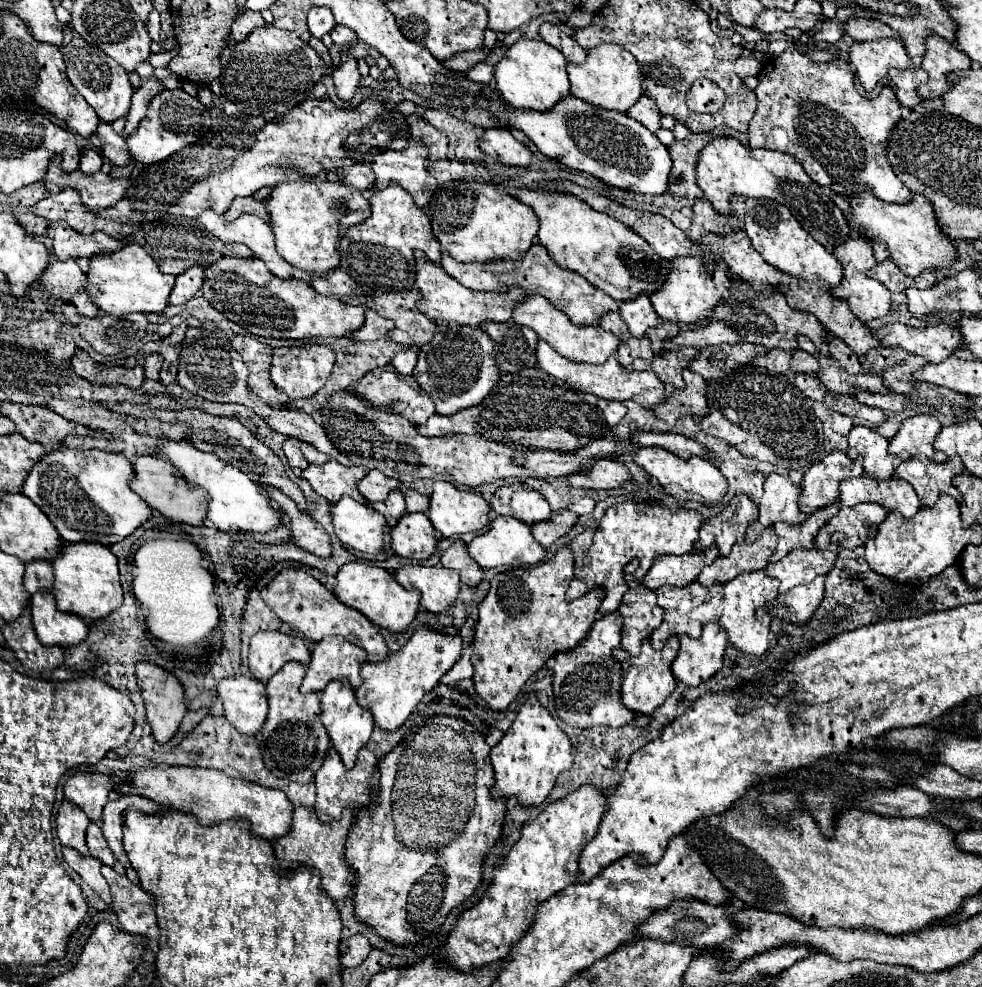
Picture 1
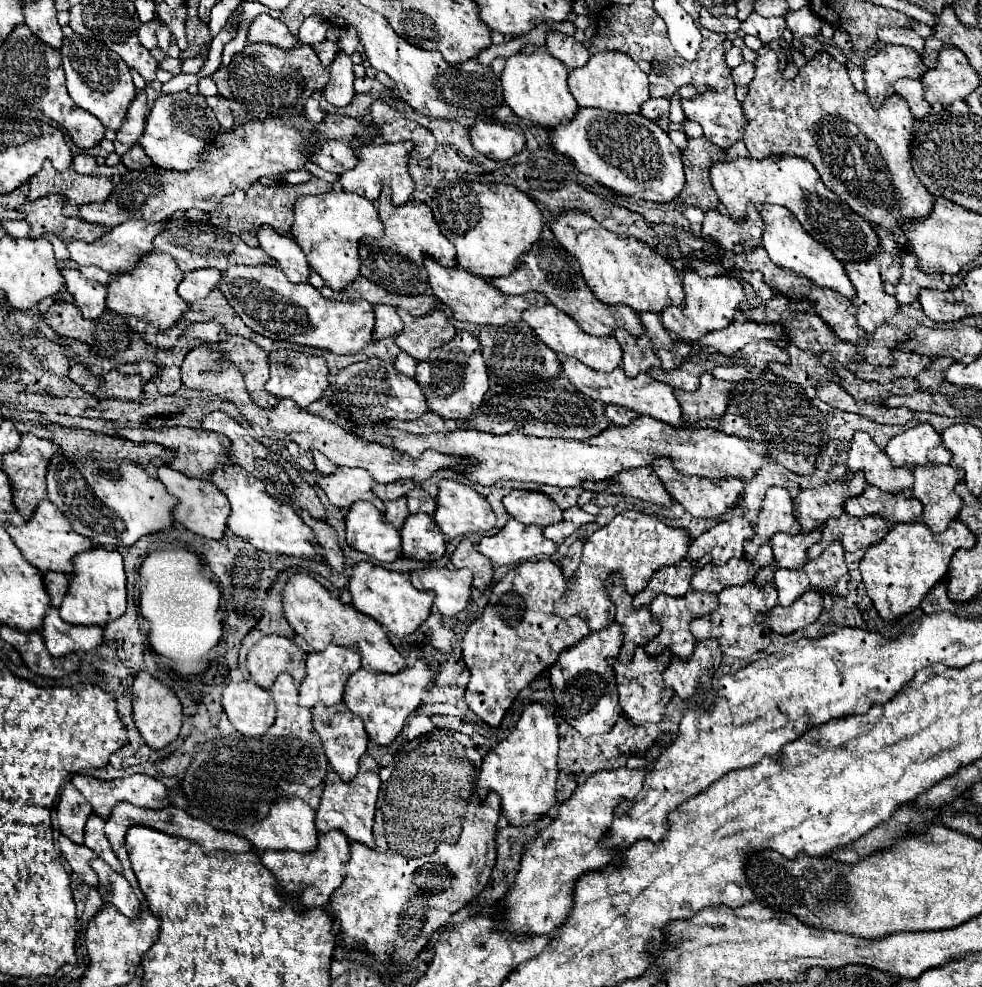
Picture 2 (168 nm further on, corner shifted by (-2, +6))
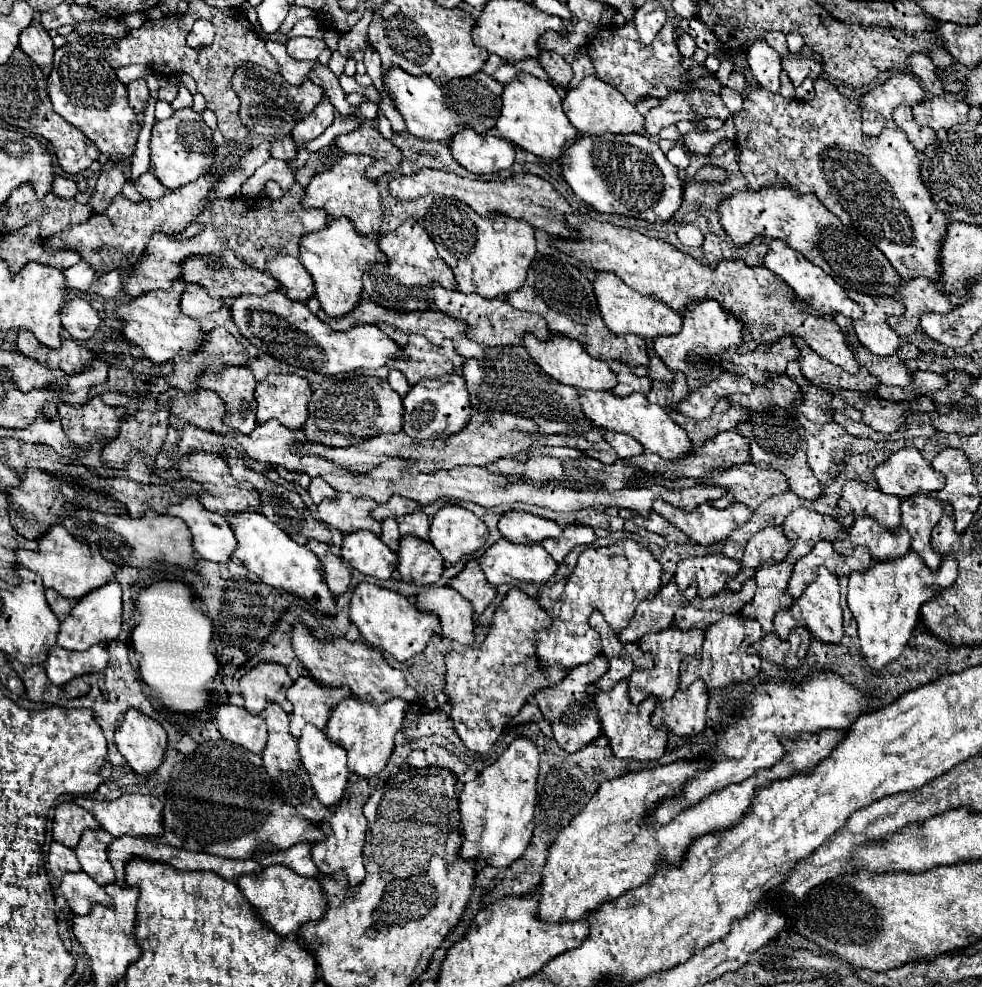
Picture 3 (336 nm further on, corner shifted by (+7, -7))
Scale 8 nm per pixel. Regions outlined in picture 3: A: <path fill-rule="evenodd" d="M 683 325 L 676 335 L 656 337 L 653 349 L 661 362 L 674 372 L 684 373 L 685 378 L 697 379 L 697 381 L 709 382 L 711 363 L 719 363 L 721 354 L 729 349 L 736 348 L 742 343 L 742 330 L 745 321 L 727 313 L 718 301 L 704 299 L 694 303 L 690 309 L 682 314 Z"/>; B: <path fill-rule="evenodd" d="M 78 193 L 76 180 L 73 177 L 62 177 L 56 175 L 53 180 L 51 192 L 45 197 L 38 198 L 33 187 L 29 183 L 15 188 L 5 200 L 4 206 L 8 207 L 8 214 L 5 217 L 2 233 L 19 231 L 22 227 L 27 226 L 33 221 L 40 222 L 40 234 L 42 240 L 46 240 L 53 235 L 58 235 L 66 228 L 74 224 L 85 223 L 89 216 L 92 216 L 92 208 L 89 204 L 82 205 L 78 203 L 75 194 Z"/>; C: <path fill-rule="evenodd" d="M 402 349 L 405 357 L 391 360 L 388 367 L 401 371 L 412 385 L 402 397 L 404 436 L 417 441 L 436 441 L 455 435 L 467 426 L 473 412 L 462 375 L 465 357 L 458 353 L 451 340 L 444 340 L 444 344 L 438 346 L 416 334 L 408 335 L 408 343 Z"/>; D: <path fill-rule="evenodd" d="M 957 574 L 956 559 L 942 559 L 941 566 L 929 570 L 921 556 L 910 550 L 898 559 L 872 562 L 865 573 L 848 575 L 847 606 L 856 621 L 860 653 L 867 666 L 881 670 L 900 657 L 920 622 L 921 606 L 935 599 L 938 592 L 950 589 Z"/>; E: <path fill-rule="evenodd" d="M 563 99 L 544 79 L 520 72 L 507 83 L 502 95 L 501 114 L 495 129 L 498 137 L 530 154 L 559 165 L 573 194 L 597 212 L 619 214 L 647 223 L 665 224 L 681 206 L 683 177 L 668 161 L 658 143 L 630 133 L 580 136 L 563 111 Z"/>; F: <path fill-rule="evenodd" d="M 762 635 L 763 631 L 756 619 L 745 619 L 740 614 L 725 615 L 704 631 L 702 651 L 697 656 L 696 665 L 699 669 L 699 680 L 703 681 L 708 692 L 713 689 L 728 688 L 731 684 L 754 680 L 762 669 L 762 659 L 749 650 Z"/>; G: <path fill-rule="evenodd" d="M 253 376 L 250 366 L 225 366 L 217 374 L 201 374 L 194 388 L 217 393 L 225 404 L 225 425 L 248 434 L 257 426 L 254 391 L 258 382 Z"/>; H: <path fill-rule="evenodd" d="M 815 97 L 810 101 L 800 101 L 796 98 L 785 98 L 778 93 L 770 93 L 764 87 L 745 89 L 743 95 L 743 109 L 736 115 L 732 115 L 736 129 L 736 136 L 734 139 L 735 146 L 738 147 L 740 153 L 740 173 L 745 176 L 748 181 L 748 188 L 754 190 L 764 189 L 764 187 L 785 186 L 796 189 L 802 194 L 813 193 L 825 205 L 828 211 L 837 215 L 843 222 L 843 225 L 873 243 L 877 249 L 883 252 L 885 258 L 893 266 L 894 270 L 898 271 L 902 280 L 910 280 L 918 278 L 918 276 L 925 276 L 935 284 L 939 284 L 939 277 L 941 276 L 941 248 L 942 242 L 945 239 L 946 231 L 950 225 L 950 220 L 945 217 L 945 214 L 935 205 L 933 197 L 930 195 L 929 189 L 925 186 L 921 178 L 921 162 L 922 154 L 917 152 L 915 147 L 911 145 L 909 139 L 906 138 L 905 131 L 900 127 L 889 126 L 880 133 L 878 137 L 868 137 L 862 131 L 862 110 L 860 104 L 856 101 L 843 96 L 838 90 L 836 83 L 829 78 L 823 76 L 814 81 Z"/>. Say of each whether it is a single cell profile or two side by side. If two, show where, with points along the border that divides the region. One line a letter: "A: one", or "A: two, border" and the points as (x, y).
A: one
B: two, border (49, 192), (60, 198), (73, 198)
C: two, border (461, 374), (452, 372), (440, 377), (424, 378), (412, 386)
D: one
E: two, border (580, 136), (564, 151), (558, 163)
F: one
G: one
H: one

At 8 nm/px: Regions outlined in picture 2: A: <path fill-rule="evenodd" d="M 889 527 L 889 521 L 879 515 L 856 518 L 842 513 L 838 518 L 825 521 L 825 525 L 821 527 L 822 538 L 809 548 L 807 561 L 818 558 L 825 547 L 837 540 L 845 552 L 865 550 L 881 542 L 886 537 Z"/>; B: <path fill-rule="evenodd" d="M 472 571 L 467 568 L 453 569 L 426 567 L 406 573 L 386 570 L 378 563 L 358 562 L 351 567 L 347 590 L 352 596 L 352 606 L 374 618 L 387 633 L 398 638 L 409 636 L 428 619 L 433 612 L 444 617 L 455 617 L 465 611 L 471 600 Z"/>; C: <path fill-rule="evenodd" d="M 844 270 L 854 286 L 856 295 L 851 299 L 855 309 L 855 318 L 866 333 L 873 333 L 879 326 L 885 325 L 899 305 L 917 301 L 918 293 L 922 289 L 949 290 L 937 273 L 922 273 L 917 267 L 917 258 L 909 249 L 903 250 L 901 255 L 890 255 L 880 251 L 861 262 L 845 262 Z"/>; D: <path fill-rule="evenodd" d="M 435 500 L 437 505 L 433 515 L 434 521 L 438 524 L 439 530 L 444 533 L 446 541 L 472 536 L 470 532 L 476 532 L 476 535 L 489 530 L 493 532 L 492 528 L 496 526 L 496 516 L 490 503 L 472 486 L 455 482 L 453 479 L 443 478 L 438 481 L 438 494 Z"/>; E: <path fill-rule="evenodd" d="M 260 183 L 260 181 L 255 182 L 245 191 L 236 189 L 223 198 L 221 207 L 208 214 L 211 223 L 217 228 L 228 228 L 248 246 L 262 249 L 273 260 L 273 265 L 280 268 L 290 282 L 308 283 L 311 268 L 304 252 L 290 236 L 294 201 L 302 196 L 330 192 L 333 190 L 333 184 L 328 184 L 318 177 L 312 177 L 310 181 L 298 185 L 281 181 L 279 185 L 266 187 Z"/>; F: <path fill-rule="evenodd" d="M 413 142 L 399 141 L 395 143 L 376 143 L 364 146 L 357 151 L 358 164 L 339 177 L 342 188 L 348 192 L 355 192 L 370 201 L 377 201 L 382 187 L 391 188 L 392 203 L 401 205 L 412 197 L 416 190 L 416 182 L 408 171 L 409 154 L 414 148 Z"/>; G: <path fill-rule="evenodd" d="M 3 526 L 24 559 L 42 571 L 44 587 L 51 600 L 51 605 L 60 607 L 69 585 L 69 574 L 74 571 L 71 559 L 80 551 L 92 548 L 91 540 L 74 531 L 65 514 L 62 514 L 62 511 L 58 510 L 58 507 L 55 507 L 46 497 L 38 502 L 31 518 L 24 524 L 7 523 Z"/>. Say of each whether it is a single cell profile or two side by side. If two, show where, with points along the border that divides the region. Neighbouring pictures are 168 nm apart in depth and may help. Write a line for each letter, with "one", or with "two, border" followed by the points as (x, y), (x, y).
A: one
B: two, border (408, 575), (407, 578), (417, 589), (429, 589), (434, 594), (432, 600), (434, 609)
C: two, border (900, 255), (900, 276), (896, 281), (887, 282), (884, 285), (885, 290), (899, 304)
D: one
E: two, border (289, 235), (279, 233), (267, 225), (263, 225), (256, 233), (259, 246)
F: one
G: two, border (43, 573), (51, 570), (61, 571), (68, 575)

